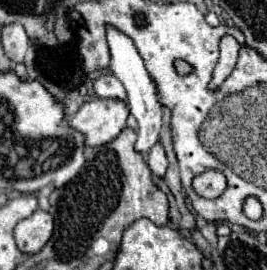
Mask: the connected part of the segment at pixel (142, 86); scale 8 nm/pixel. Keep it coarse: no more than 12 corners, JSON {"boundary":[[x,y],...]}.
{"boundary":[[107,25],[109,71],[139,123],[135,149],[159,141],[163,105],[131,37]]}

